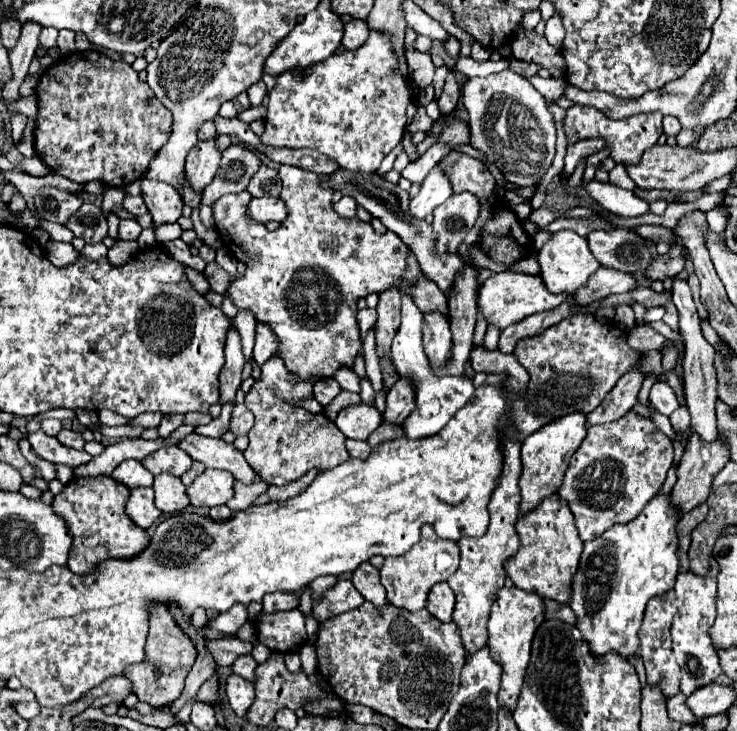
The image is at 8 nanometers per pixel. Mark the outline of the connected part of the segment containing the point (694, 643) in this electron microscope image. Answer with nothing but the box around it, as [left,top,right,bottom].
[671,572,719,696]

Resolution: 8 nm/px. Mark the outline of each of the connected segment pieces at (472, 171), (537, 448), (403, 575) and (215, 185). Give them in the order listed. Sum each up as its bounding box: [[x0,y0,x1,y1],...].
[[443,150,495,204],[519,412,585,516],[381,526,459,612],[203,144,261,206]]

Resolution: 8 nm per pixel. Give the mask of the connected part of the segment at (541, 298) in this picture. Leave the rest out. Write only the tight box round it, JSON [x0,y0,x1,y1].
[479,272,567,328]

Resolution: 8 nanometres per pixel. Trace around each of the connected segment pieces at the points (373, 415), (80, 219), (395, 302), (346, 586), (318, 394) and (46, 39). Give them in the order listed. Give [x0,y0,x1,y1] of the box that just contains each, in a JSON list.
[[335,404,381,440],[65,202,107,244],[377,290,401,362],[313,580,365,622],[313,378,341,406],[39,28,59,48]]

